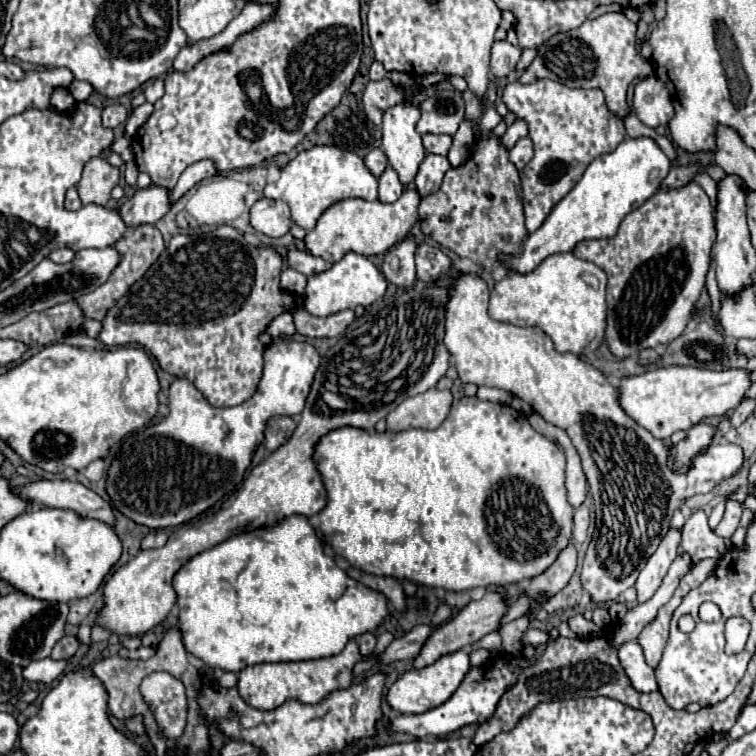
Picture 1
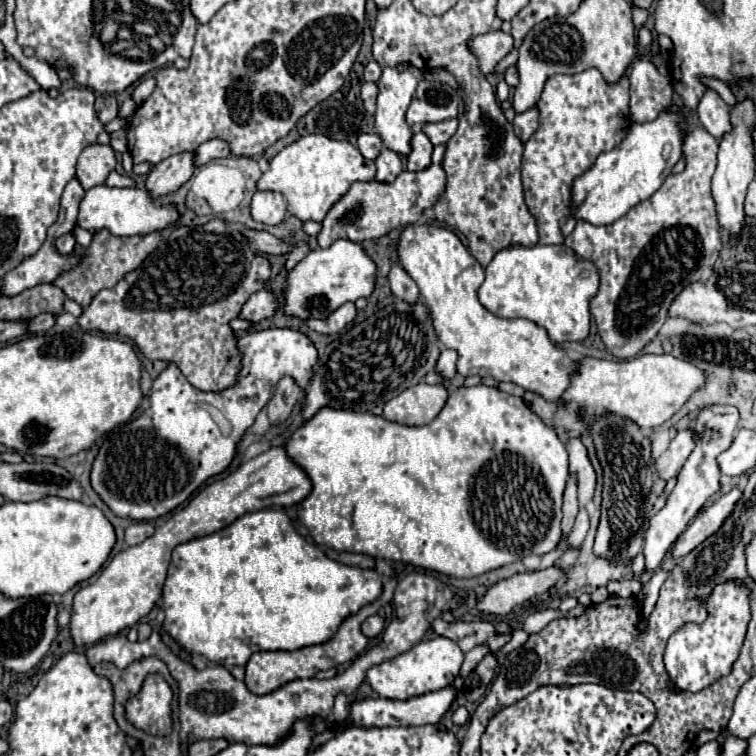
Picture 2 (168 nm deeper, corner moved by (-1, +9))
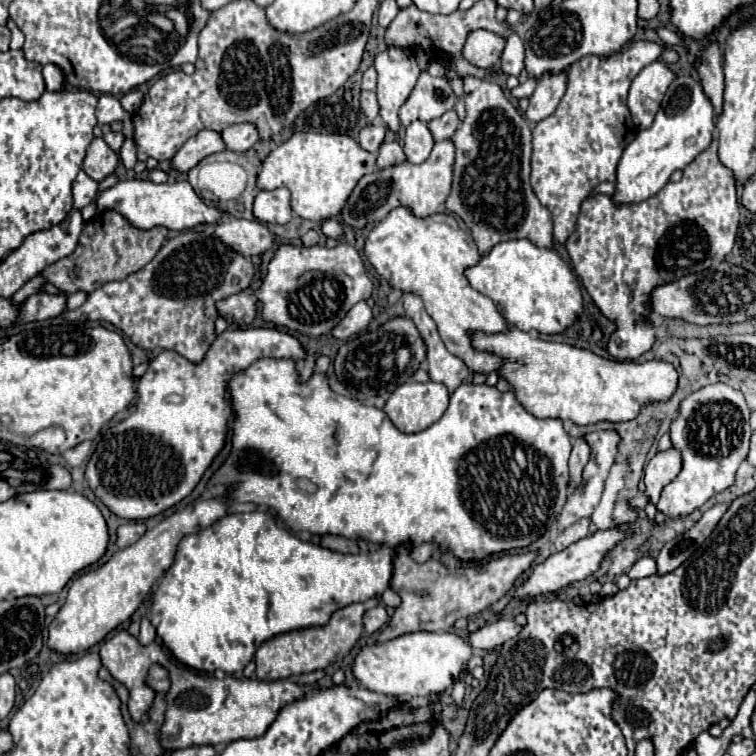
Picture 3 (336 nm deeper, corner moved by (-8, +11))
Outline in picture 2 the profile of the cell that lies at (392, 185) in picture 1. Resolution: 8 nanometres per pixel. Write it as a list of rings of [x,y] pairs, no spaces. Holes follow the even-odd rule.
[[[383,149],[375,159],[375,165],[377,165],[377,181],[381,183],[393,183],[403,171],[401,157],[391,149]]]

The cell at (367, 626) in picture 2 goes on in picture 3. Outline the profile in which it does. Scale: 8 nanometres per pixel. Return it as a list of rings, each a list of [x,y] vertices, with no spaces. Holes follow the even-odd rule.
[[[376,605],[374,609],[368,609],[368,611],[364,613],[364,629],[366,629],[368,633],[378,631],[386,621],[388,621],[388,613],[386,613],[384,605]]]

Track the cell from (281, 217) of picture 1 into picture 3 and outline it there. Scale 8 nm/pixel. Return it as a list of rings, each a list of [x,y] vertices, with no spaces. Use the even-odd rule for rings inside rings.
[[[274,189],[260,191],[254,199],[254,217],[262,223],[288,223],[292,219],[290,191]]]

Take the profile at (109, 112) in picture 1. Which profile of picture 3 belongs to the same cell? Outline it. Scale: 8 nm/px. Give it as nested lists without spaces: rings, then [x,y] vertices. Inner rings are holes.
[[[100,95],[100,97],[98,97],[96,119],[98,119],[98,123],[100,123],[100,125],[120,121],[120,123],[122,123],[122,135],[126,135],[126,137],[130,137],[130,135],[134,133],[130,113],[122,109],[120,101],[118,101],[114,95]]]

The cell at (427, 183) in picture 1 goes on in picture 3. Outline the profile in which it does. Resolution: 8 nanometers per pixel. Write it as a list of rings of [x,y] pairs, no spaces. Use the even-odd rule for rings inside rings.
[[[412,121],[404,133],[404,153],[410,163],[422,163],[432,151],[434,139],[426,123]]]

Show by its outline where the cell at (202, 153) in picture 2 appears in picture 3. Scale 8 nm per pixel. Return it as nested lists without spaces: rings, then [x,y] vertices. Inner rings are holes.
[[[242,123],[242,125],[230,125],[222,131],[222,139],[226,143],[226,149],[230,151],[248,151],[260,137],[258,137],[258,129],[254,129],[254,125],[250,123]]]

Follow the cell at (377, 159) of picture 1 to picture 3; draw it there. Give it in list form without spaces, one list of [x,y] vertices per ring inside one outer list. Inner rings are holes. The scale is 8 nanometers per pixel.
[[[366,125],[362,131],[360,131],[360,147],[370,151],[370,153],[376,153],[378,147],[382,145],[384,141],[384,133],[386,133],[386,125]]]

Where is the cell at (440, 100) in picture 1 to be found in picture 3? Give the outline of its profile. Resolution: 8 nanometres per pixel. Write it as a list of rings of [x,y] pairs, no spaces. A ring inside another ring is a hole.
[[[422,71],[418,77],[416,87],[412,89],[410,97],[398,111],[402,127],[408,127],[412,121],[432,121],[452,109],[456,103],[456,95],[450,83],[442,77],[432,77],[428,71]]]

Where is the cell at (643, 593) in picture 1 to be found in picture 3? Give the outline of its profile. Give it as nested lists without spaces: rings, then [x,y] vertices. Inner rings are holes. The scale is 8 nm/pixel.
[[[714,383],[690,393],[678,409],[678,417],[670,423],[672,447],[682,455],[682,469],[674,481],[670,481],[660,495],[656,507],[670,517],[688,515],[712,495],[724,491],[734,483],[738,465],[746,459],[750,445],[750,411],[736,389]]]

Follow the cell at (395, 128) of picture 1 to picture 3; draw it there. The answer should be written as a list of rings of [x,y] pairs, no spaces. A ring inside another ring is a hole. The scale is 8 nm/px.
[[[388,47],[378,53],[374,57],[374,69],[378,73],[376,97],[380,103],[380,115],[392,131],[398,131],[398,109],[408,99],[422,69],[412,51],[402,47]]]

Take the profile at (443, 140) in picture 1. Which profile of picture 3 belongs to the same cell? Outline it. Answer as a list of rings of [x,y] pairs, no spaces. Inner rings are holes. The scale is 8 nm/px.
[[[450,109],[444,115],[440,115],[438,119],[432,119],[428,123],[428,129],[430,129],[434,141],[442,141],[442,139],[450,139],[454,135],[454,131],[456,131],[458,125],[460,125],[460,119],[458,119],[456,111]]]

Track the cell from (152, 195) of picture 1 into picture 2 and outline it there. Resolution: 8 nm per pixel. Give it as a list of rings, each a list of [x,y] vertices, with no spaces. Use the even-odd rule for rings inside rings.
[[[181,153],[181,155],[167,157],[163,163],[155,165],[151,169],[151,173],[147,175],[145,191],[153,199],[165,197],[165,195],[177,191],[181,185],[185,185],[189,181],[189,177],[193,175],[193,171],[195,171],[193,153]]]

